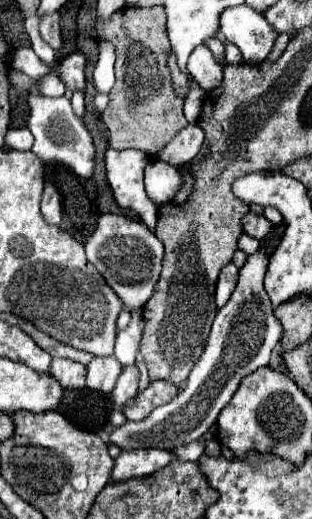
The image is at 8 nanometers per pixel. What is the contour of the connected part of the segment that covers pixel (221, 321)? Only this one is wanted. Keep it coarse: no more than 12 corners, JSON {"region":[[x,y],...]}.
{"region":[[268,252],[240,268],[180,394],[112,444],[200,440],[240,380],[268,366],[282,324],[262,286]]}

